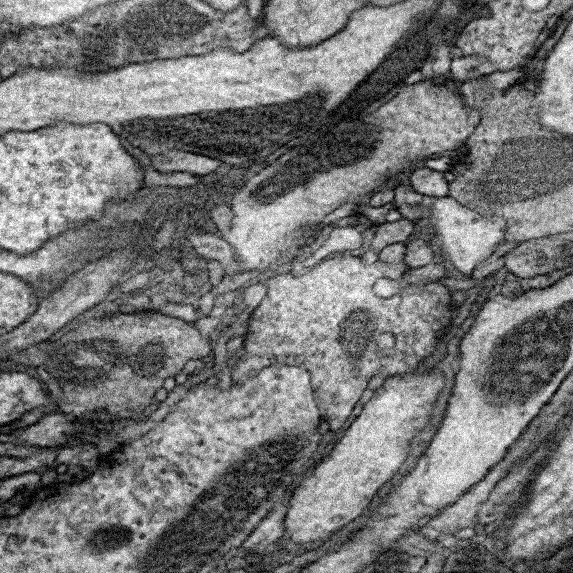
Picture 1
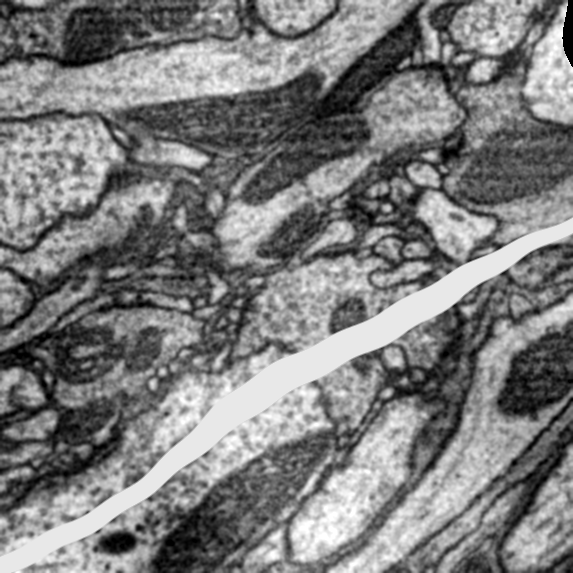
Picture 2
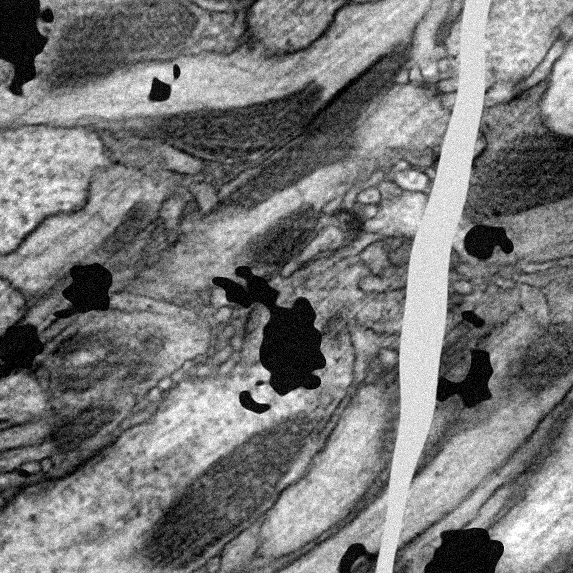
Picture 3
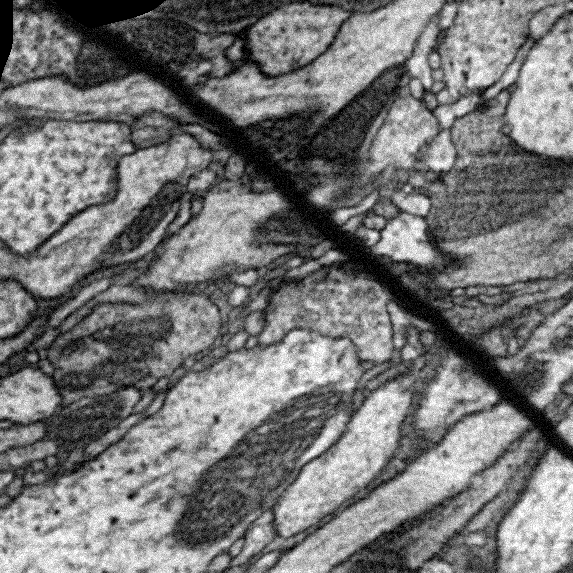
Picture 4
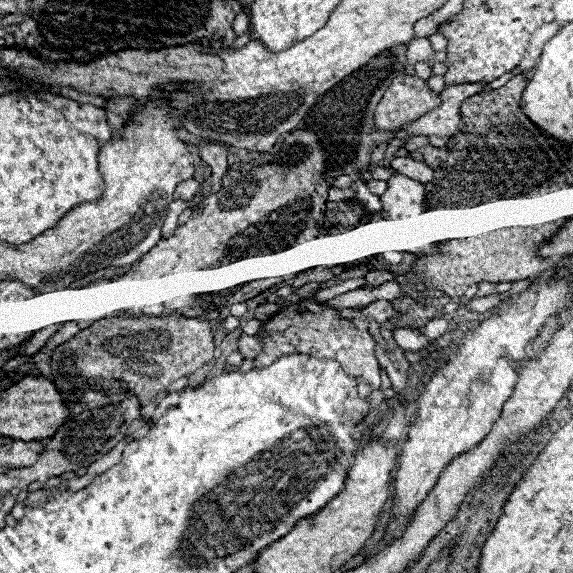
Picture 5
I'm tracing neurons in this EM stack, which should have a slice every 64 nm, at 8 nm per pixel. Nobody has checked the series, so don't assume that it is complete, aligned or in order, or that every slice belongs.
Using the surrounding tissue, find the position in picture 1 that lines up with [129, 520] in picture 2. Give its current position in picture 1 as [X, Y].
[125, 513]

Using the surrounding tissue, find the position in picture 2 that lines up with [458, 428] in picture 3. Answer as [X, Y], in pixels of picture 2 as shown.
[455, 440]

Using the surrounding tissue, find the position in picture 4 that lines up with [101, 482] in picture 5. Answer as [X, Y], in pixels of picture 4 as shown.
[102, 459]

